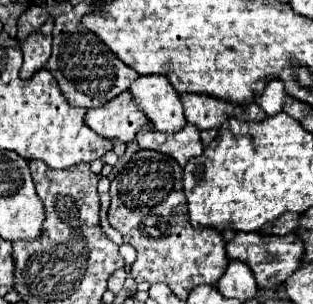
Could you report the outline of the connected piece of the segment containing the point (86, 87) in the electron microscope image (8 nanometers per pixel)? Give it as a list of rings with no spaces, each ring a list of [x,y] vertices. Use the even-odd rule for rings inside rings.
[[[52,31],[54,45],[52,57],[44,65],[50,69],[62,95],[68,99],[72,107],[100,107],[120,93],[128,91],[130,85],[140,77],[134,69],[124,65],[94,33],[80,33],[80,31]]]

